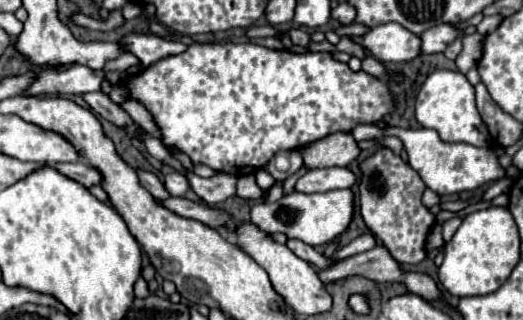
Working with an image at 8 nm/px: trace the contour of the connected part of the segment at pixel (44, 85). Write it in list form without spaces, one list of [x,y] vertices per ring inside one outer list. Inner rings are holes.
[[[73,65],[63,71],[55,69],[43,69],[35,71],[37,81],[31,85],[27,95],[83,95],[91,91],[99,91],[101,83],[107,81],[107,75],[103,69],[95,71],[87,65]]]

